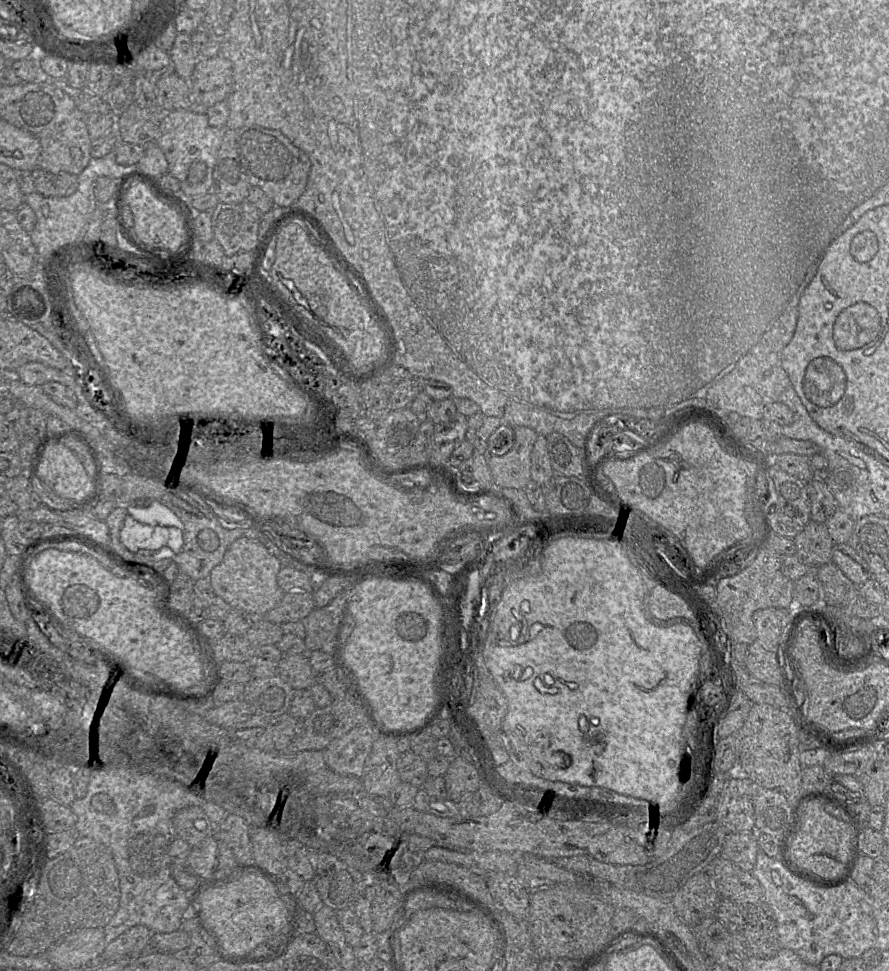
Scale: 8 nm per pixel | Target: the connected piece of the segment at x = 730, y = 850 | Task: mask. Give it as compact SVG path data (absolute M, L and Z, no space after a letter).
M756 831L728 832L720 855L744 871L751 872L755 866L758 851Z

